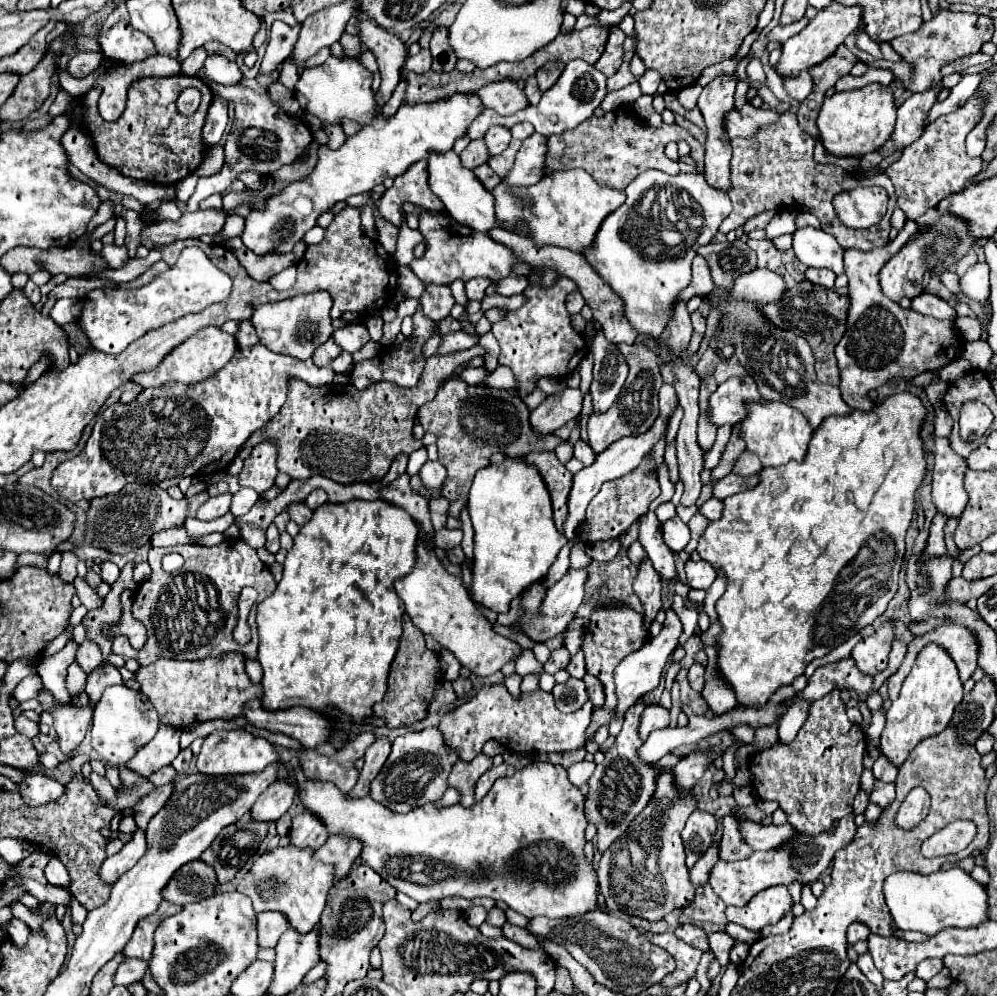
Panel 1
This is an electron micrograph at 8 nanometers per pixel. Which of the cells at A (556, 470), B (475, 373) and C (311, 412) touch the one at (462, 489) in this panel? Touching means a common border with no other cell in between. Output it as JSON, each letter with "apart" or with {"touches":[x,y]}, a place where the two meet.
{"A":{"touches":[538,452]},"B":{"touches":[467,382]},"C":{"touches":[435,393]}}

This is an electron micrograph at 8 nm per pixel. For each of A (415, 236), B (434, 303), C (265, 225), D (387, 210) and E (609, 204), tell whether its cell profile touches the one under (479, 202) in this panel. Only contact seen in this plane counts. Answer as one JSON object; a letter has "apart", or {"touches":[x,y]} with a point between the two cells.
{"A":"apart","B":"apart","C":{"touches":[439,152]},"D":{"touches":[431,188]},"E":{"touches":[494,209]}}

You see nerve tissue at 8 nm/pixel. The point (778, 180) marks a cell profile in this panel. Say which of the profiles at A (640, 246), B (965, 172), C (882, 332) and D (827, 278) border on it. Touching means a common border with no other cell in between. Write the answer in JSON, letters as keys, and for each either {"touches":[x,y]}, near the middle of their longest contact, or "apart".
{"A":{"touches":[729,213]},"B":{"touches":[888,177]},"C":{"touches":[867,250]},"D":"apart"}

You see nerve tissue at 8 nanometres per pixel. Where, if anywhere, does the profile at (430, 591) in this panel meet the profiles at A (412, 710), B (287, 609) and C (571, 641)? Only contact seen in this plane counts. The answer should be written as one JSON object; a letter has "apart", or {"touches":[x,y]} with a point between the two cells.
{"A":{"touches":[414,624]},"B":{"touches":[404,576]},"C":"apart"}

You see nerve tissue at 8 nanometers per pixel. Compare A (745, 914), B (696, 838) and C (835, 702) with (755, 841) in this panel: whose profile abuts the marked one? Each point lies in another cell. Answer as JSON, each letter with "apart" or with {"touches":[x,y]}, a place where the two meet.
{"A":"apart","B":"apart","C":{"touches":[792,826]}}

